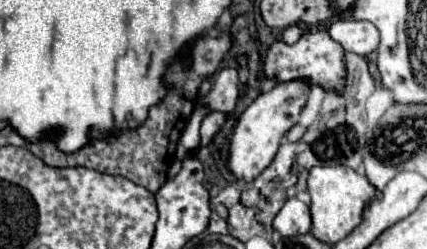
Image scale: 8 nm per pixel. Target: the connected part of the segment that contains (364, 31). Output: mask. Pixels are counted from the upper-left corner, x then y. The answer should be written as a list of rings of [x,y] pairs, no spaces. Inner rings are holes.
[[[339,18],[329,26],[329,34],[337,40],[347,52],[367,56],[379,46],[379,30],[371,22]]]

